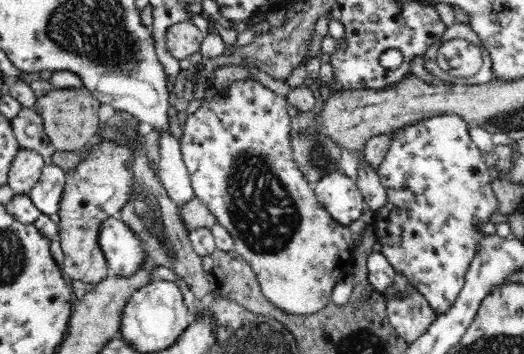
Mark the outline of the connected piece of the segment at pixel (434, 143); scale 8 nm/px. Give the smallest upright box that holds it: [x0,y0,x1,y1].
[372,115,499,316]

